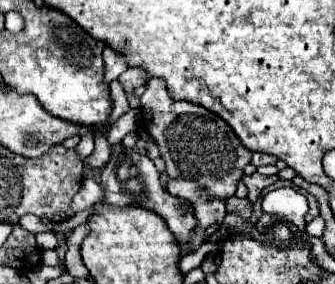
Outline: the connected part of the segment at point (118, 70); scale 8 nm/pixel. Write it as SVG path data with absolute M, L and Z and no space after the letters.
M109 48L103 50L103 62L105 62L105 84L111 84L115 78L119 78L127 70L125 58L117 52L113 54Z

